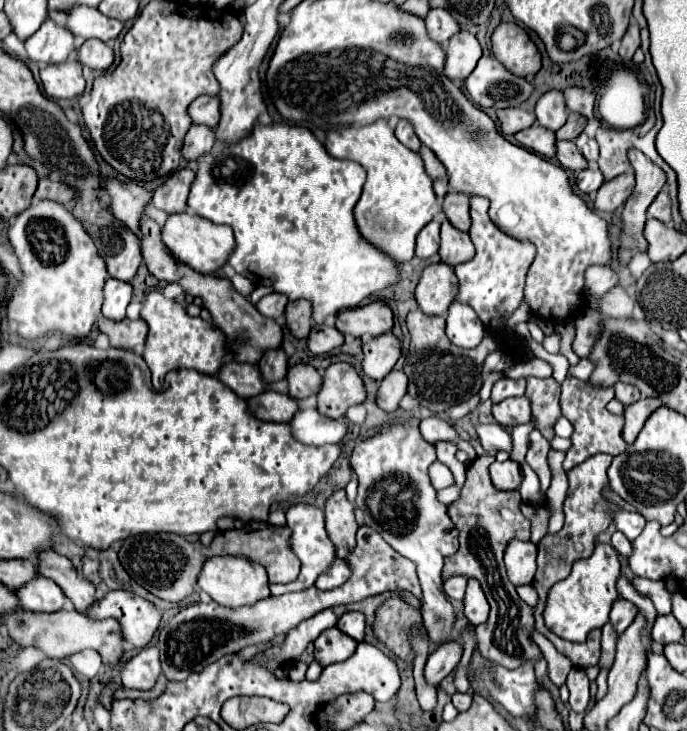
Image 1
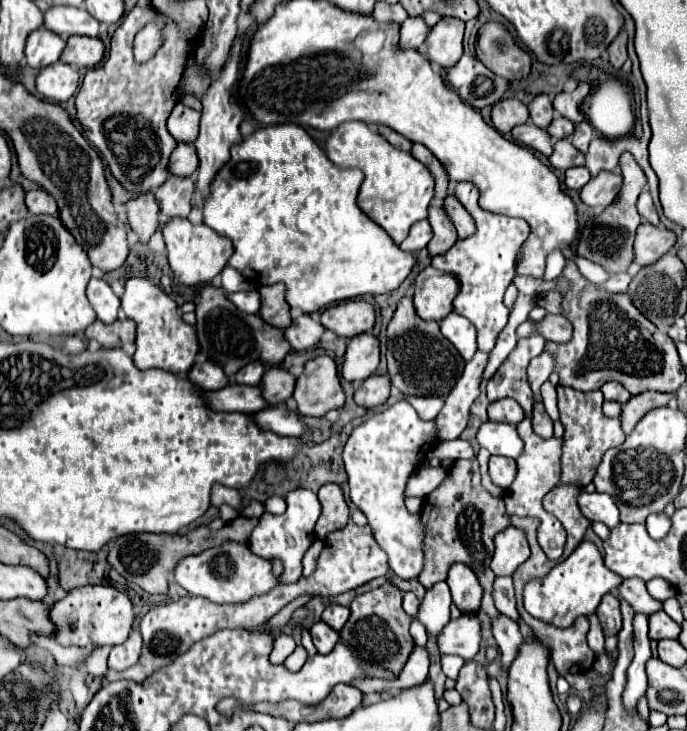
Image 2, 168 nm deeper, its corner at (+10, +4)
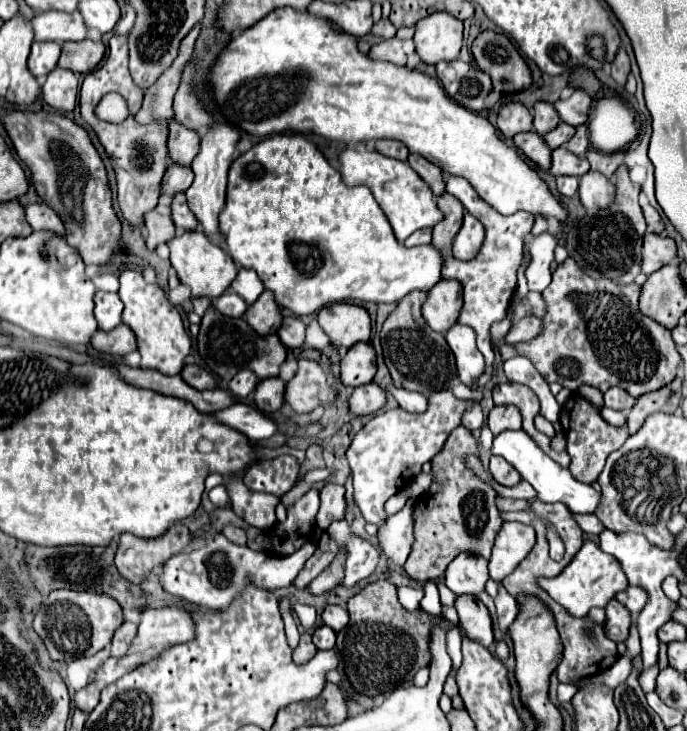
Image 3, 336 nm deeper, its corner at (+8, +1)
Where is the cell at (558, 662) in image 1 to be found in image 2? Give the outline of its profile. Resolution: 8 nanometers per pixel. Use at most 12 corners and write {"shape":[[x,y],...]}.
{"shape":[[498,576],[492,586],[496,608],[520,620],[510,576]]}

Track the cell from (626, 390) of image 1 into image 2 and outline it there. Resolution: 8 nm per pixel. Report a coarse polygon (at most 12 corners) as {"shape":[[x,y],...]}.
{"shape":[[606,382],[606,400],[626,404],[630,392],[618,382]]}

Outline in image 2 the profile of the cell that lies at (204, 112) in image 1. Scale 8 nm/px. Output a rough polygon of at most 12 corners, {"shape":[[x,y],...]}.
{"shape":[[178,102],[168,118],[176,142],[192,144],[200,112]]}

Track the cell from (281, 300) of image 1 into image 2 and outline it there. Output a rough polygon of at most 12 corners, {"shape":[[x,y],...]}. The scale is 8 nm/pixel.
{"shape":[[256,290],[228,294],[228,300],[246,314],[260,310]]}

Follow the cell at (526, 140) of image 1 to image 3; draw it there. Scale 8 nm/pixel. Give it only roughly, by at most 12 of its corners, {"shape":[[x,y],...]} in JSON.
{"shape":[[536,131],[514,135],[540,169],[550,167],[552,149]]}

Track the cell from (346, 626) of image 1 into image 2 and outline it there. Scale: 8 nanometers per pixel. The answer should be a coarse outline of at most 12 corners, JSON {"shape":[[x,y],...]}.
{"shape":[[328,604],[322,620],[334,630],[346,624],[350,610],[340,604]]}

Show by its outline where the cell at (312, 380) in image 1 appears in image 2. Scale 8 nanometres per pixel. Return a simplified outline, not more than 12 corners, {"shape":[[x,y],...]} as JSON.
{"shape":[[282,368],[262,376],[262,396],[270,406],[292,396],[296,378]]}

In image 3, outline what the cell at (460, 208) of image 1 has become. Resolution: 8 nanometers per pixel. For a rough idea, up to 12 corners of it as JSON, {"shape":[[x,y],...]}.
{"shape":[[468,211],[452,255],[472,259],[484,241],[484,227]]}

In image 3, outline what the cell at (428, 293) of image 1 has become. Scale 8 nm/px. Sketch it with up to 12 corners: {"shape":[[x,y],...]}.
{"shape":[[440,279],[428,291],[422,315],[446,333],[462,307],[462,285]]}

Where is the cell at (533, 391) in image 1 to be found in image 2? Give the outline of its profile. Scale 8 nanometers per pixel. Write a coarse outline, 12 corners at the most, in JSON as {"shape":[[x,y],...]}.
{"shape":[[542,402],[535,403],[532,428],[536,434],[548,439],[553,436],[550,420]]}

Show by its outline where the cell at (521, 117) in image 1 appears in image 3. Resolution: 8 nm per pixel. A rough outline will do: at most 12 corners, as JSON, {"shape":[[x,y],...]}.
{"shape":[[522,103],[498,111],[504,137],[532,131],[532,115]]}

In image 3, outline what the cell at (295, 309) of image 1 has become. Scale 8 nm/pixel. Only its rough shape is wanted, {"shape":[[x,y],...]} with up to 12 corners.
{"shape":[[270,291],[248,307],[246,321],[258,335],[282,325],[282,313]]}

